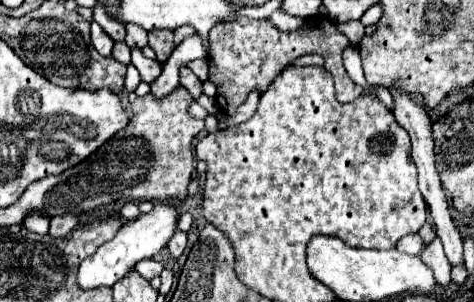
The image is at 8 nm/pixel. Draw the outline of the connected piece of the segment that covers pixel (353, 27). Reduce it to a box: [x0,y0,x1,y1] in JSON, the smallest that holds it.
[337,20,365,45]

